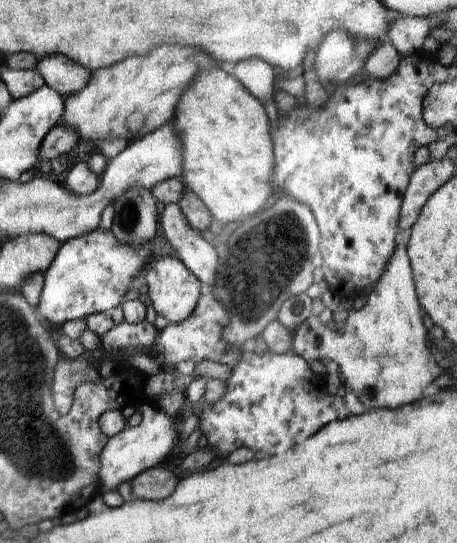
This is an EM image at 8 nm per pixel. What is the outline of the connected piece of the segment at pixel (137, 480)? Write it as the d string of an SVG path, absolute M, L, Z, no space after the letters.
M166 465L154 466L132 479L132 496L141 500L165 500L177 488L177 481Z

